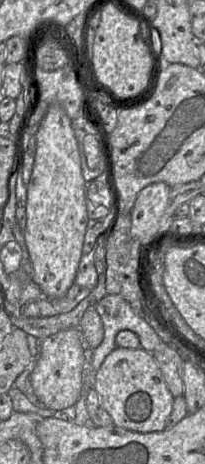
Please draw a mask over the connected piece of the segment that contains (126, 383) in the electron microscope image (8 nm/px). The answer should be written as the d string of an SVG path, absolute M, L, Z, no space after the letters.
M116 346L95 372L93 388L114 425L140 433L165 429L174 397L152 353L141 347L129 349Z

